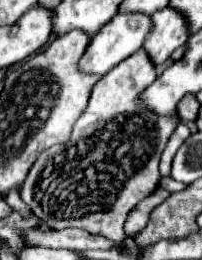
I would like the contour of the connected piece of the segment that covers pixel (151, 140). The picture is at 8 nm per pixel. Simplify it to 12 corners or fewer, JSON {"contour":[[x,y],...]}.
{"contour":[[139,49],[93,87],[19,195],[53,229],[125,241],[179,117]]}

